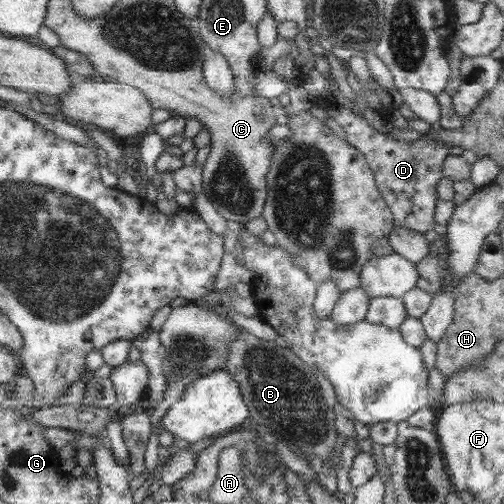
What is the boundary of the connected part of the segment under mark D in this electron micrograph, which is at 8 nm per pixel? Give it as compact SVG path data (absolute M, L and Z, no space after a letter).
M341 105L327 106L325 110L327 117L343 129L347 144L363 154L365 163L372 171L375 186L391 211L394 227L409 228L423 234L433 233L438 228L433 219L435 200L438 199L436 184L443 176L441 164L448 156L447 144L427 139L426 136L411 142L393 140L387 133L377 132L365 119Z

